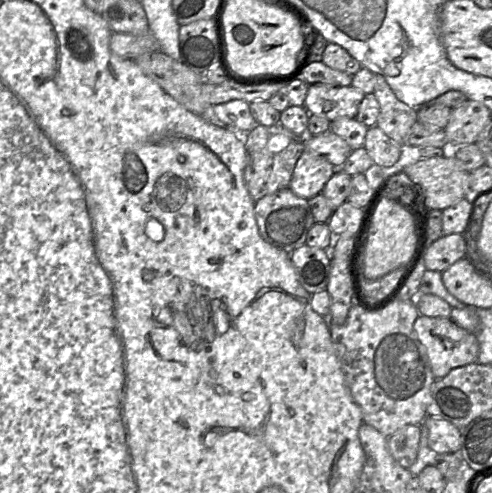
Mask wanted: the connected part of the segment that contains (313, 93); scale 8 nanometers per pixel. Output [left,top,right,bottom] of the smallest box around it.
[304,86,365,121]

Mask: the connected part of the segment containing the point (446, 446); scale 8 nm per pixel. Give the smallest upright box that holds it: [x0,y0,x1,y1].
[425,416,462,454]

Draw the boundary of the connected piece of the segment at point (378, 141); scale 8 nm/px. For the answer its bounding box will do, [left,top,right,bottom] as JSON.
[364,127,401,168]

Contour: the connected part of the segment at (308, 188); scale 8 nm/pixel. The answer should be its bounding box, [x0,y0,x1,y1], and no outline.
[288,151,337,200]

